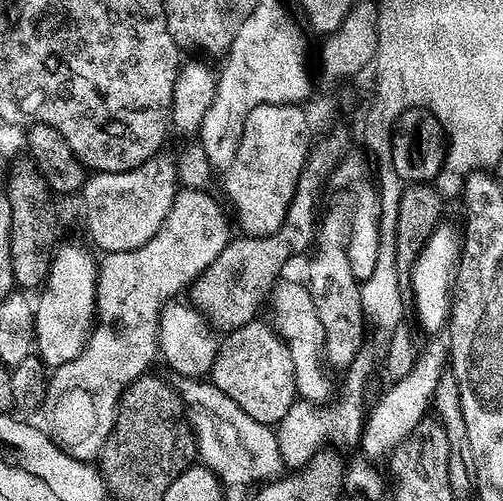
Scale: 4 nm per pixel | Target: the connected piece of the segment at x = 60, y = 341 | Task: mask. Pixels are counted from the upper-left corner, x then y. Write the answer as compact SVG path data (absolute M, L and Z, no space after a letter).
M65 244L52 253L49 273L39 288L41 297L36 297L33 313L33 339L35 352L45 366L58 368L61 364L71 362L85 349L85 343L93 333L97 315L97 265L98 261L81 244Z

